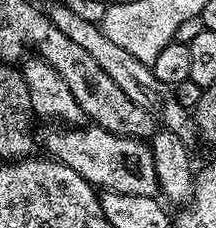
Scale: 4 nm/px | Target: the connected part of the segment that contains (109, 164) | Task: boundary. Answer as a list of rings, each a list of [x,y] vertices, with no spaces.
[[[94,124],[51,128],[47,134],[47,150],[54,161],[73,168],[77,176],[100,191],[137,194],[156,189],[153,152],[146,141],[138,138],[125,138]]]

